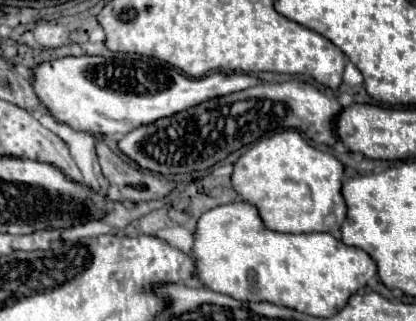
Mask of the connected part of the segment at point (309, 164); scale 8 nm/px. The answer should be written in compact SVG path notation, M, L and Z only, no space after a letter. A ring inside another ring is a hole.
M286 129L258 139L238 157L232 171L232 189L240 199L258 209L262 223L272 231L338 233L346 219L346 203L340 193L342 173L344 167L336 157L308 145L298 131ZM330 215L336 217L336 231L330 231L326 225Z

